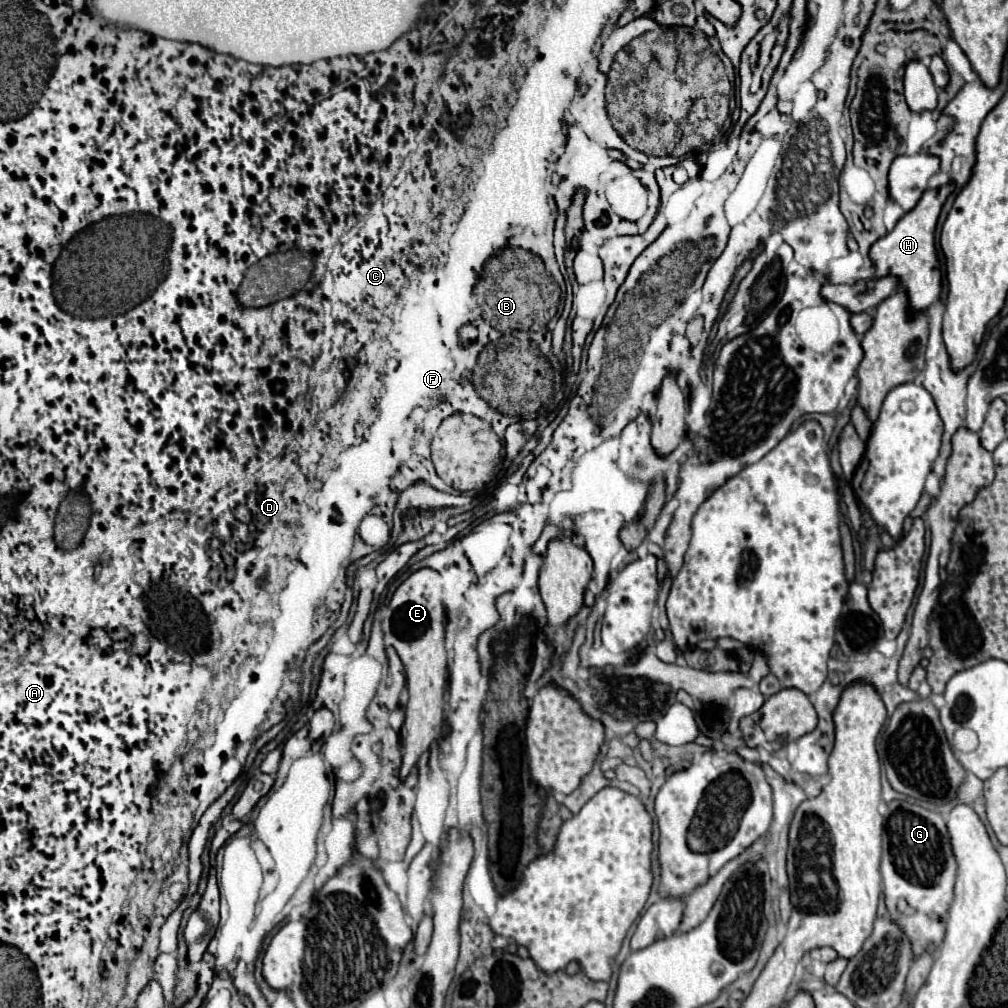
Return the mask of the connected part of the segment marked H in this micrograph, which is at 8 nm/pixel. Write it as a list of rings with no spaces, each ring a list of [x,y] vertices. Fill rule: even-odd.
[[[952,182],[934,190],[926,190],[920,202],[910,212],[906,212],[904,218],[898,220],[894,230],[888,232],[884,238],[880,238],[870,250],[870,258],[876,264],[876,276],[878,278],[888,274],[898,276],[902,282],[902,288],[908,292],[912,310],[926,310],[940,296],[942,274],[940,274],[940,260],[934,244],[934,230],[936,230],[942,204],[952,190],[954,190]]]

